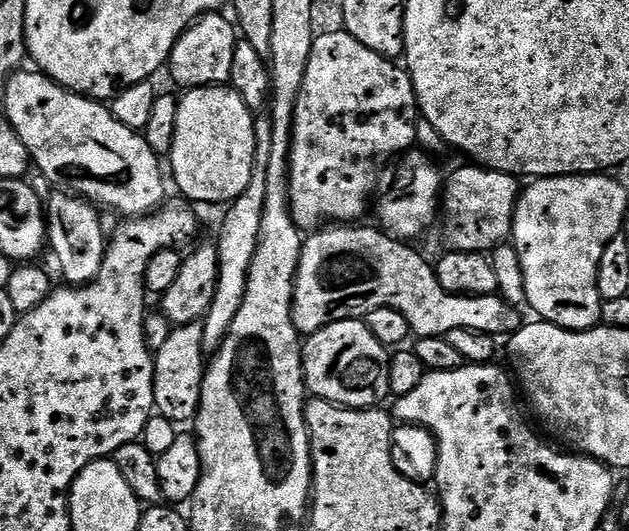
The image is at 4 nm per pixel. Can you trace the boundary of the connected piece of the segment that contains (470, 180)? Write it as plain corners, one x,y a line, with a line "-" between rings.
465,164
453,175
446,177
443,182
443,218
446,222
440,223
441,234
445,237
446,251
458,250
472,254
485,254
492,252
497,246
508,243
513,233
513,217
517,207
517,197
521,195
522,183
514,175
502,170
489,170
485,166

